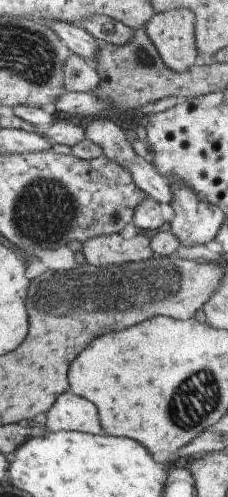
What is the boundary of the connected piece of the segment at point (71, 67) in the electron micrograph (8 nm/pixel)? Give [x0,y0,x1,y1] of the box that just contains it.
[62,52,99,93]

